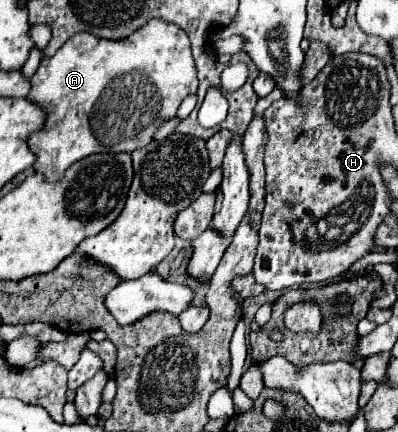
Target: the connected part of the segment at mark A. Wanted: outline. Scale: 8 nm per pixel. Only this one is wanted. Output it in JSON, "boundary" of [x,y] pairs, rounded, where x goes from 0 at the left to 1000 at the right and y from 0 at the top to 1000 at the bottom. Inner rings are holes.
{"boundary":[[[377,44],[327,86],[281,95],[251,90],[231,76],[196,76],[176,86],[136,132],[106,137],[95,164],[80,174],[75,220],[85,234],[121,248],[111,299],[75,313],[75,345],[90,354],[85,391],[121,419],[151,419],[161,396],[236,354],[332,354],[367,340],[387,308],[442,266],[457,229],[492,215],[492,150],[477,123],[477,90],[467,72],[412,44]]]}

